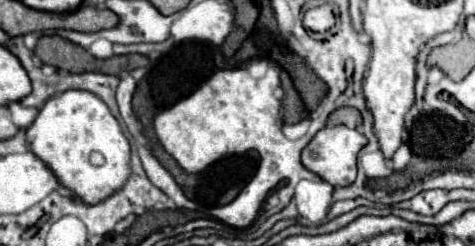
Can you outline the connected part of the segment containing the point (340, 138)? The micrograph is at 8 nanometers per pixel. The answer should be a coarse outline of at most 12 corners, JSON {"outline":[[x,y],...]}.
{"outline":[[323,127],[301,163],[333,187],[357,177],[367,139],[356,127]]}

